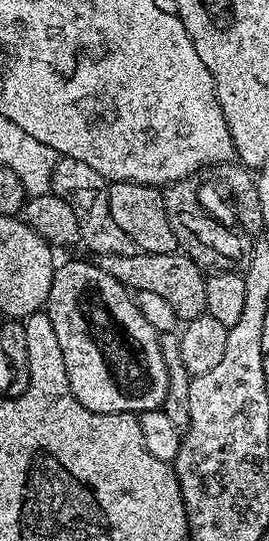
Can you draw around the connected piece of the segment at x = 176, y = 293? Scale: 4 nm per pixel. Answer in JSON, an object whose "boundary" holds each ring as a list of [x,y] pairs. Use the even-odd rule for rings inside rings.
{"boundary":[[[137,251],[129,257],[106,255],[100,257],[98,264],[106,275],[118,279],[129,290],[141,293],[157,293],[174,307],[177,318],[187,323],[202,315],[207,310],[206,305],[206,273],[199,265],[179,251],[174,253],[142,253]]]}

